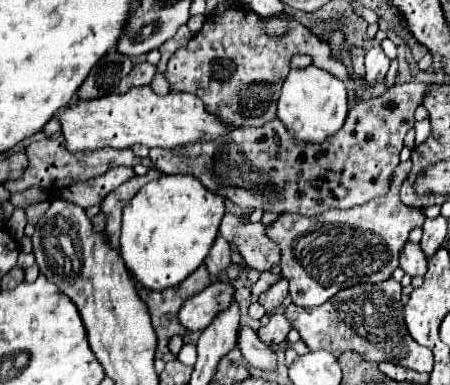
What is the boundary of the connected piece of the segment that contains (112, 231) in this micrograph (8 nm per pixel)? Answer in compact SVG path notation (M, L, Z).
M147 171L143 177L133 177L129 181L125 181L123 185L119 185L115 191L111 191L103 203L101 203L101 211L107 215L107 227L105 227L105 235L109 237L109 241L117 247L119 245L119 229L121 229L121 211L127 205L127 201L151 179L161 177L159 171Z

